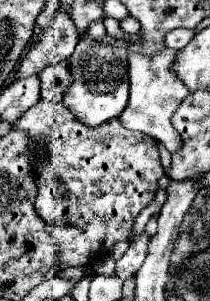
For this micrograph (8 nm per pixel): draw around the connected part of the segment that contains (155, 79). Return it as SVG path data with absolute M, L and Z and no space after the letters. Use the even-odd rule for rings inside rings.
M164 46L154 56L144 56L144 54L136 54L128 48L130 100L128 100L126 110L120 114L120 122L128 130L138 130L138 132L146 132L146 134L154 136L158 142L162 142L162 146L170 154L174 154L174 152L178 152L178 148L182 148L182 138L178 136L178 132L174 132L170 118L188 94L186 84L182 84L182 80L178 80L172 72L174 56L178 56L178 52L180 50L176 50L176 48Z

